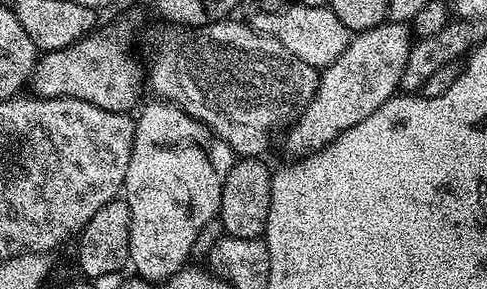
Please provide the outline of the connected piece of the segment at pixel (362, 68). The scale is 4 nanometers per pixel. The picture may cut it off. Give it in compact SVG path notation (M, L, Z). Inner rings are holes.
M384 21L372 29L356 32L351 41L319 75L319 86L295 124L286 130L288 158L298 159L324 149L353 123L361 123L400 92L401 71L409 59L413 34L404 22Z

